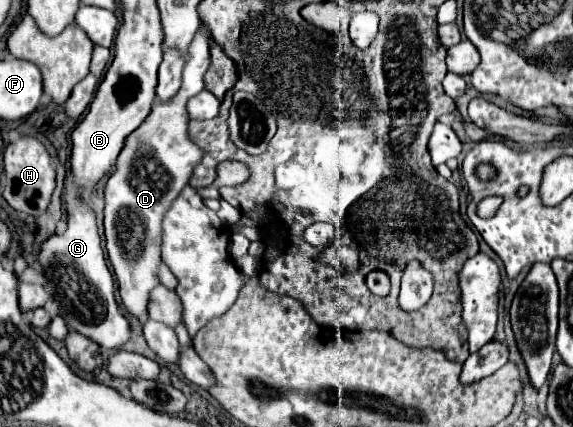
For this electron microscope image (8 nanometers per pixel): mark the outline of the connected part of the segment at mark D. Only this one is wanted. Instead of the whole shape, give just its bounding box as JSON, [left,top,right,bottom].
[105,27,209,323]

